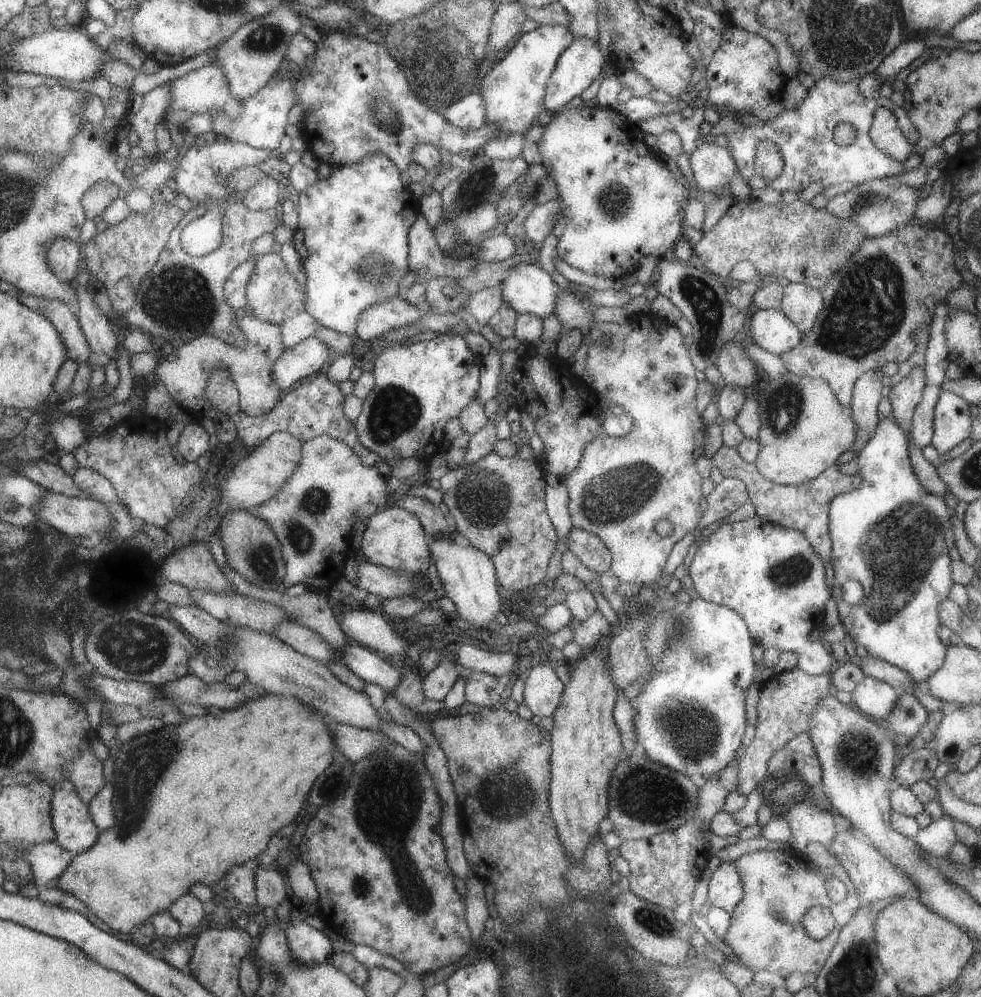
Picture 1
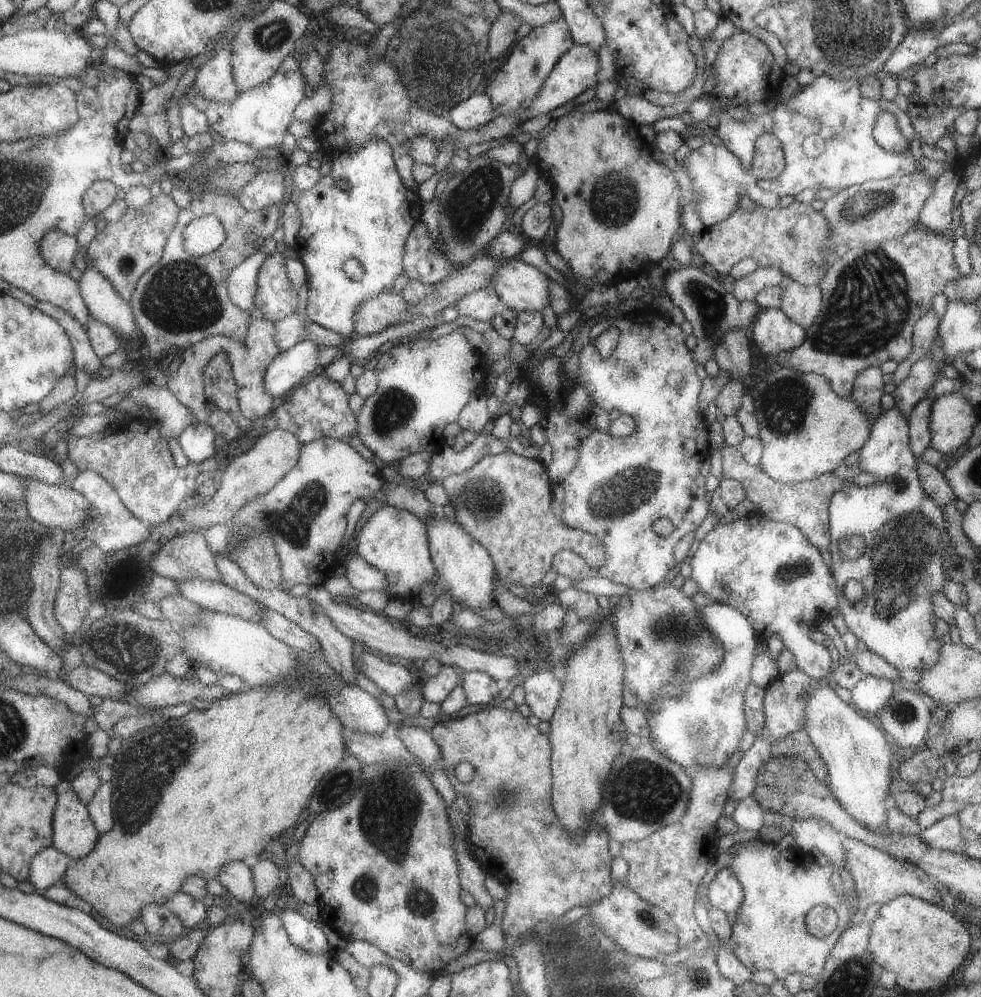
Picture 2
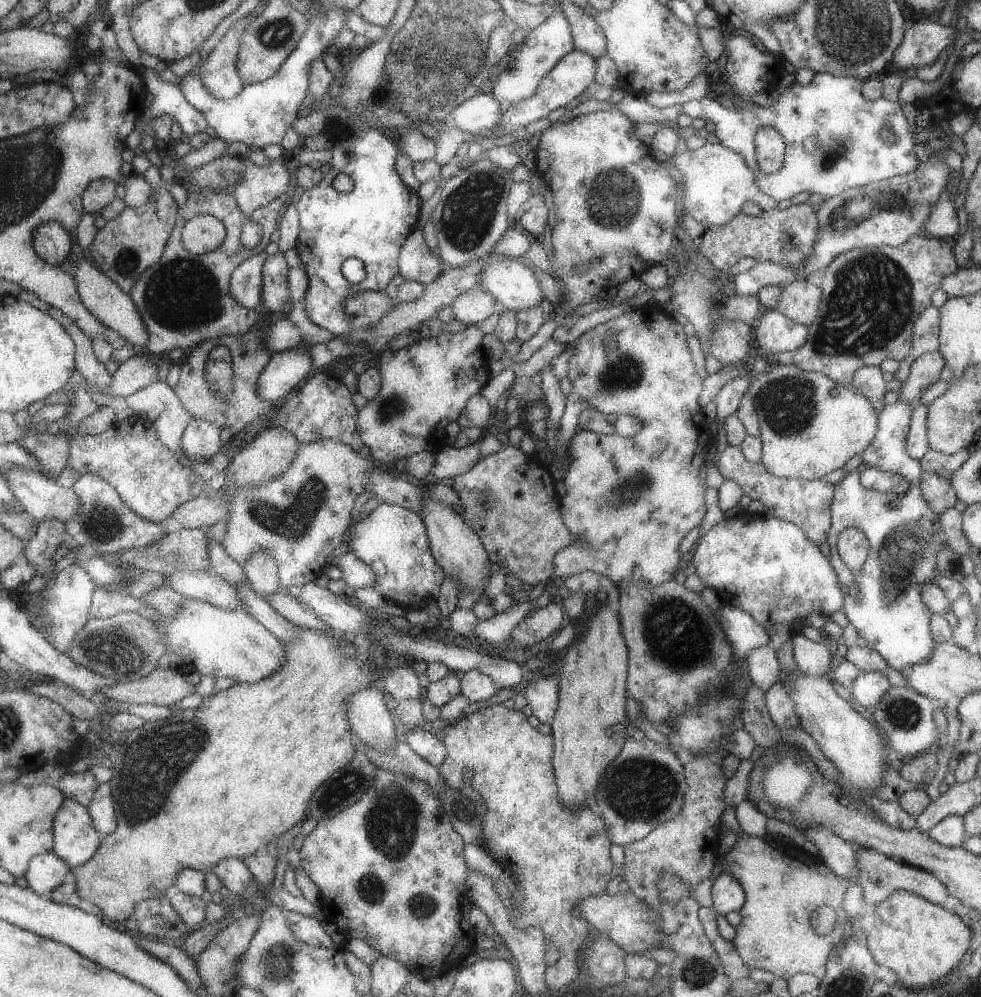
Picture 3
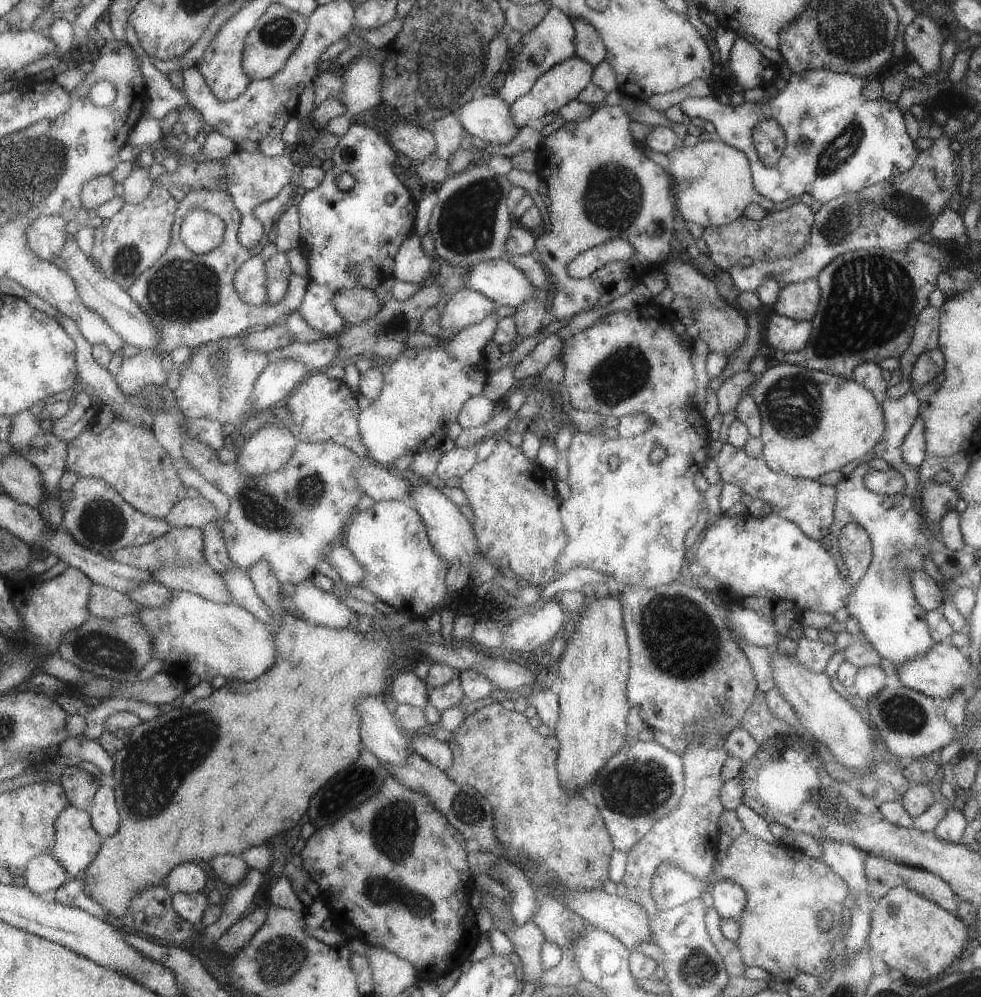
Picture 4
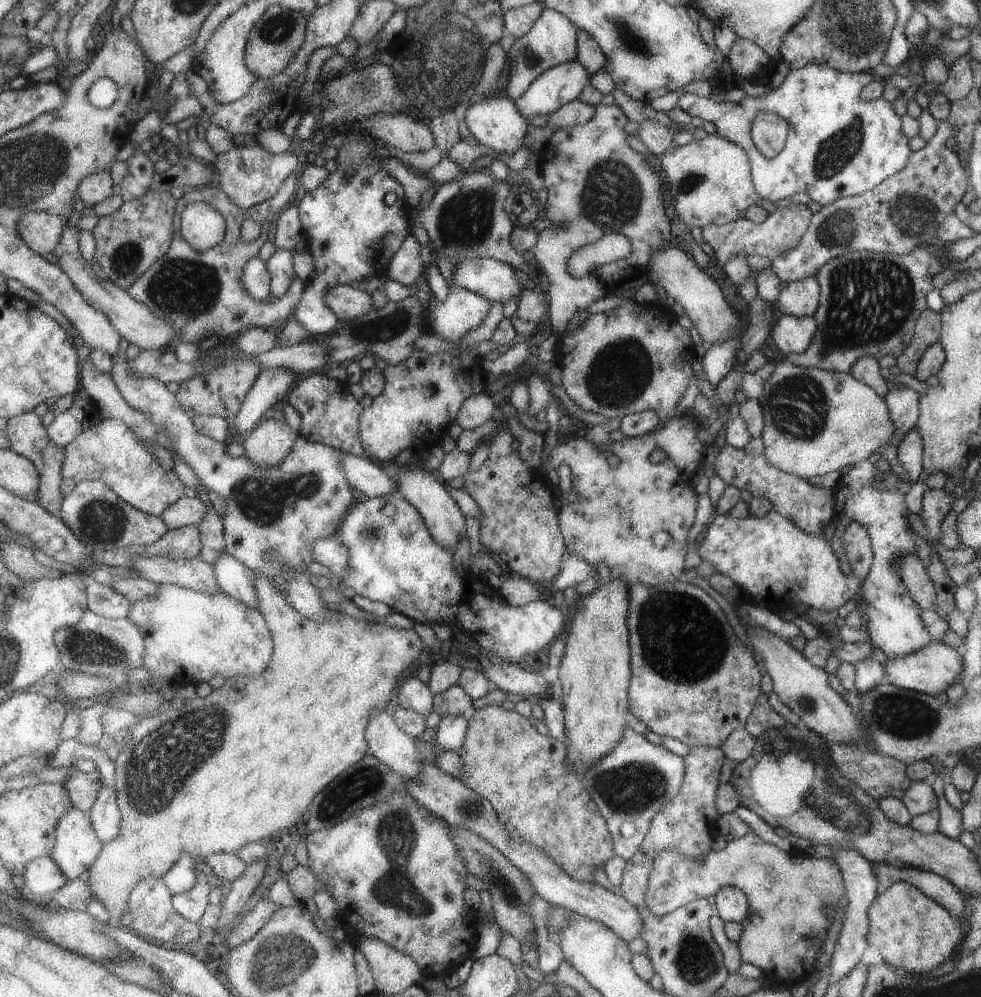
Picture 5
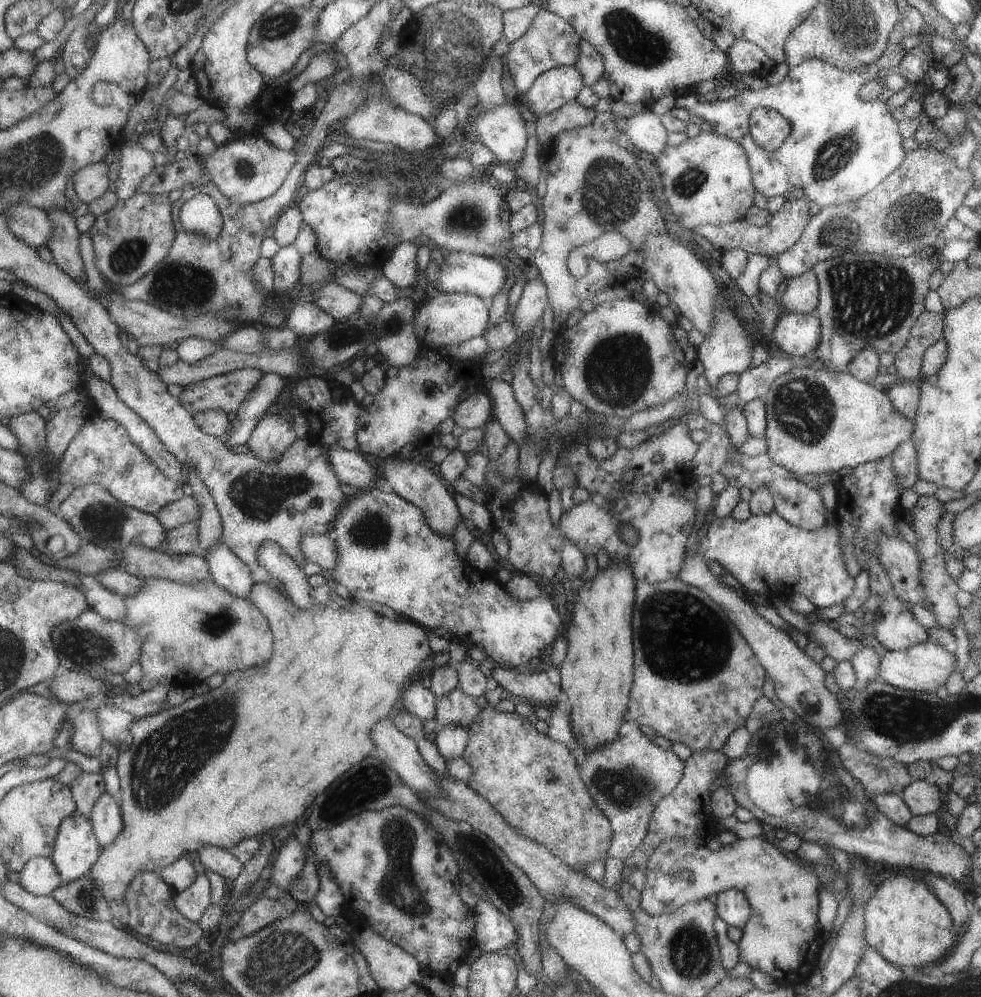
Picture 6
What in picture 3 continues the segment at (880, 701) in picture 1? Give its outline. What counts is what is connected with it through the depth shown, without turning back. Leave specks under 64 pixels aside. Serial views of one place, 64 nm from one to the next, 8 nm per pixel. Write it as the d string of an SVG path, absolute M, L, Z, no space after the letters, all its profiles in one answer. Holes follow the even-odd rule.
M858 671L857 676L849 686L849 692L850 697L857 704L871 710L888 691L889 687L891 686L885 674L879 671Z

